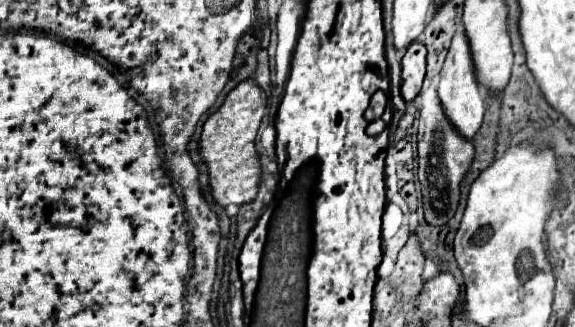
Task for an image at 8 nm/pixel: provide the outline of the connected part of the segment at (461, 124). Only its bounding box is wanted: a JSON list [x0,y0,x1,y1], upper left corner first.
[439,31,485,139]

